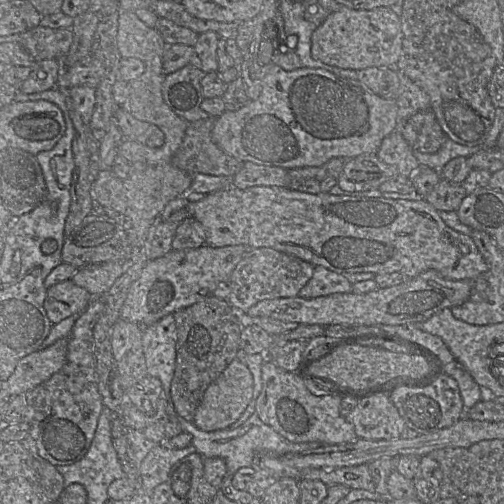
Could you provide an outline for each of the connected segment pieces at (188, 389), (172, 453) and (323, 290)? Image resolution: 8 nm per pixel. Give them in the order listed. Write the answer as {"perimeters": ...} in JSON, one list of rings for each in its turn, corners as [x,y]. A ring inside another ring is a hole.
{"perimeters":[[[[209,296],[172,313],[176,324],[176,363],[171,382],[173,406],[182,418],[193,422],[197,407],[209,385],[236,358],[240,335],[247,322],[228,300]]],[[[156,444],[139,466],[142,490],[152,492],[156,486],[166,482],[172,466],[194,451],[192,445],[171,449],[162,444]]],[[[316,265],[312,277],[298,295],[302,298],[314,298],[332,293],[348,292],[352,292],[352,284],[344,275]]]]}

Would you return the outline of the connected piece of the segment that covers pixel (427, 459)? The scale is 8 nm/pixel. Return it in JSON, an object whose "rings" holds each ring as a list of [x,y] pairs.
{"rings":[[[430,454],[421,456],[419,473],[413,478],[418,499],[431,503],[441,498],[443,471],[441,464]]]}

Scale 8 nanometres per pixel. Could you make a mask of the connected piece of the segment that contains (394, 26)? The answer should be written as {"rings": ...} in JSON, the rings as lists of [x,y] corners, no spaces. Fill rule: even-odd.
{"rings":[[[342,6],[331,12],[313,31],[311,55],[325,64],[356,71],[368,67],[395,68],[402,52],[402,43],[400,16],[390,7],[364,10]]]}

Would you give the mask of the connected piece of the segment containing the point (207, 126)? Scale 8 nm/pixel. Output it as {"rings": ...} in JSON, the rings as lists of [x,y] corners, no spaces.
{"rings":[[[216,117],[190,122],[183,141],[172,157],[172,164],[189,173],[231,176],[243,167],[240,160],[226,154],[211,138]]]}

